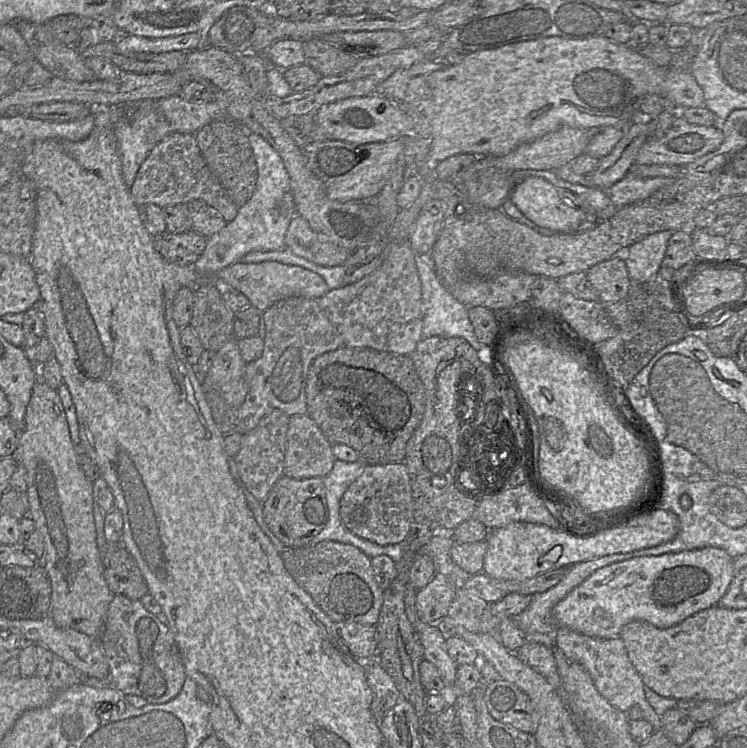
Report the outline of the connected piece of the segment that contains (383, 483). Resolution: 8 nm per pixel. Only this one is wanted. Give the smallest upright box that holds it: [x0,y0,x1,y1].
[340,462,414,545]

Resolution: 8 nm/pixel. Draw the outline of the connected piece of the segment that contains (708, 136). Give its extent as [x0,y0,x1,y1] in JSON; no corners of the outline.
[635,118,724,166]

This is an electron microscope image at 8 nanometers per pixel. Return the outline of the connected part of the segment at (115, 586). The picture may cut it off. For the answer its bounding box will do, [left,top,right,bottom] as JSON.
[101,541,148,600]

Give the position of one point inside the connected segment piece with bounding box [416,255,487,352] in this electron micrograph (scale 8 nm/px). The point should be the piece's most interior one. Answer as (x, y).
(443, 315)

